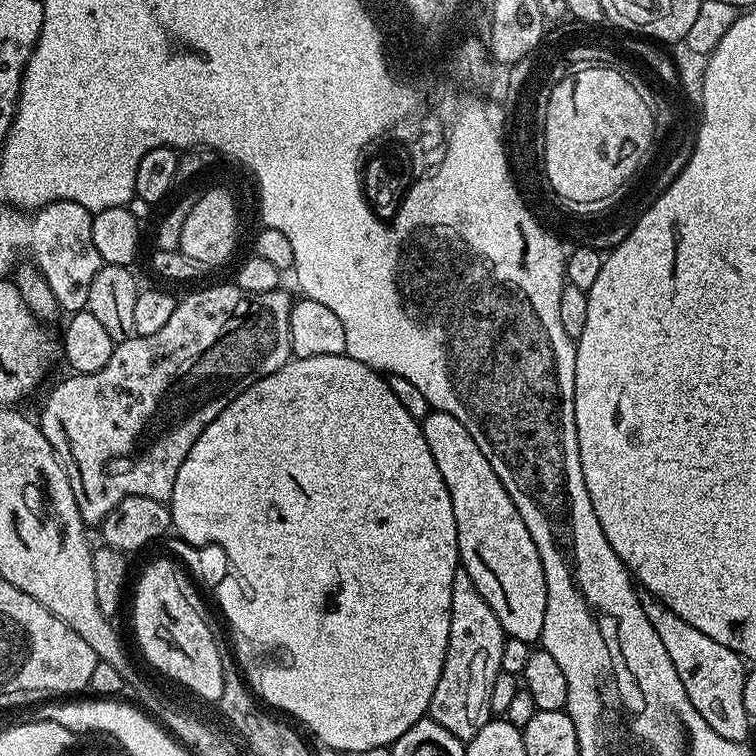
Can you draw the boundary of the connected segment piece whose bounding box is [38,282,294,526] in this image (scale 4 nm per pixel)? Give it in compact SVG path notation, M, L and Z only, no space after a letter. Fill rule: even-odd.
M235 282L212 284L189 296L181 295L174 314L154 334L119 341L112 349L110 362L102 370L94 370L94 374L68 374L45 398L38 425L64 464L85 525L103 524L110 510L131 496L171 501L174 478L180 476L178 466L186 462L186 454L198 442L198 434L242 390L288 363L292 356L290 310L293 303L293 297L288 297L280 288L266 294L250 294L250 290L242 290Z

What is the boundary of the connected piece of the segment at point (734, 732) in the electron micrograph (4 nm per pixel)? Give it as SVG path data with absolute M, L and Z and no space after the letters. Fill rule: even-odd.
M647 594L641 595L640 604L646 610L646 618L650 618L650 626L662 638L662 646L666 646L666 654L670 654L670 662L674 662L674 670L678 670L678 678L682 678L682 686L686 686L686 694L690 702L694 702L694 710L706 718L710 730L714 734L722 734L730 742L745 743L749 738L750 721L746 712L746 702L742 702L742 690L746 675L745 661L730 646L722 646L702 634L702 630L694 630L674 610L670 610L661 600Z

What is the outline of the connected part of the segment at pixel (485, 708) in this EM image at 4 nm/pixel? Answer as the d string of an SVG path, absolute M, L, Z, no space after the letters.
M463 570L456 571L450 598L452 621L448 653L442 666L442 674L438 678L438 686L434 686L434 698L430 698L427 715L438 722L438 726L450 730L450 734L467 742L493 719L490 710L490 686L494 686L494 678L500 671L502 646L506 637L498 618L494 618L494 610L486 606L486 598L482 598L482 594L474 590L470 574Z

